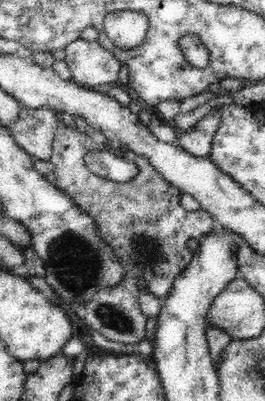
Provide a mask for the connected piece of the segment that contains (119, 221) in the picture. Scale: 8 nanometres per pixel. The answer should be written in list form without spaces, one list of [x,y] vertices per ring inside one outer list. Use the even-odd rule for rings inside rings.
[[[61,122],[55,129],[52,147],[52,155],[49,161],[55,165],[55,168],[53,173],[49,173],[45,178],[57,186],[57,189],[63,190],[65,194],[73,198],[73,202],[94,219],[99,233],[101,233],[101,238],[106,244],[111,245],[115,257],[121,262],[122,283],[131,287],[139,278],[143,278],[147,282],[149,292],[153,293],[155,297],[165,297],[166,299],[171,293],[174,279],[182,271],[185,271],[193,257],[194,250],[187,247],[187,241],[193,237],[209,233],[211,229],[217,226],[216,221],[206,210],[187,211],[180,202],[182,191],[169,183],[163,175],[157,175],[158,171],[153,171],[153,166],[149,165],[146,157],[136,155],[133,151],[122,149],[120,155],[139,167],[138,171],[145,171],[145,181],[129,180],[127,183],[117,183],[101,178],[89,171],[87,164],[85,164],[85,157],[91,152],[104,151],[105,147],[98,145],[88,134],[81,134],[77,132],[76,128],[71,128],[71,126]]]

